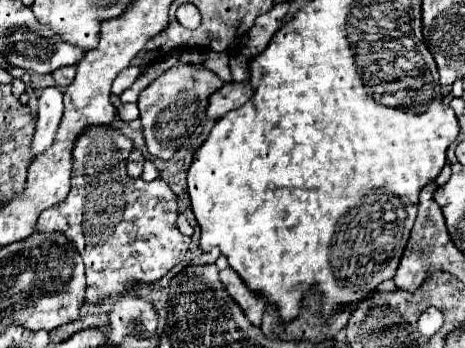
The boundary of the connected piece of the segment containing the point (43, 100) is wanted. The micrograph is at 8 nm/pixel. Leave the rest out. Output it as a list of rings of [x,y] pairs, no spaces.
[[[45,87],[39,95],[39,117],[33,137],[33,157],[43,153],[55,139],[59,121],[63,117],[63,93],[57,87]]]

